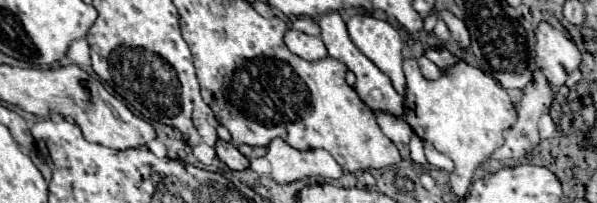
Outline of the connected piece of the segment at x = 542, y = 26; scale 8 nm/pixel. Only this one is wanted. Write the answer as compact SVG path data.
M541 21L535 27L535 37L535 53L541 61L541 71L553 87L565 85L569 73L581 65L581 51L569 37L547 21Z

